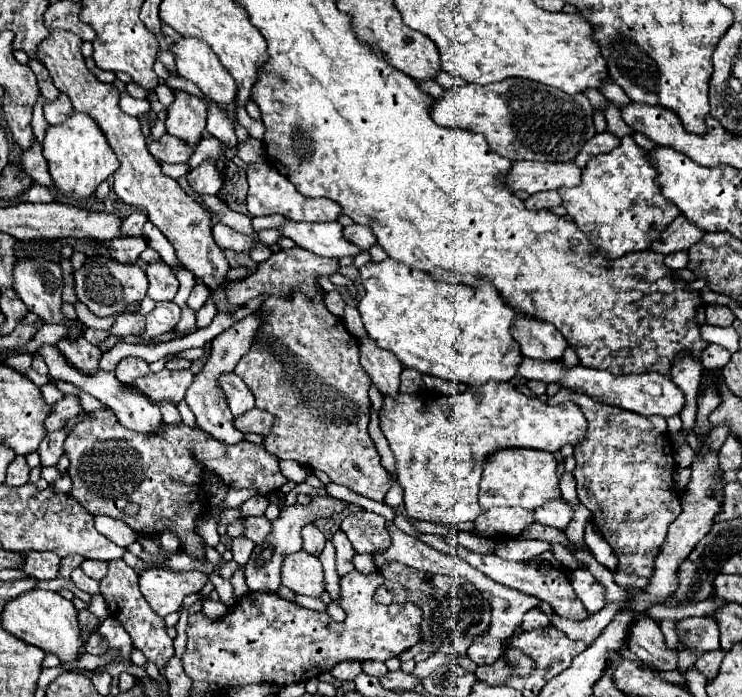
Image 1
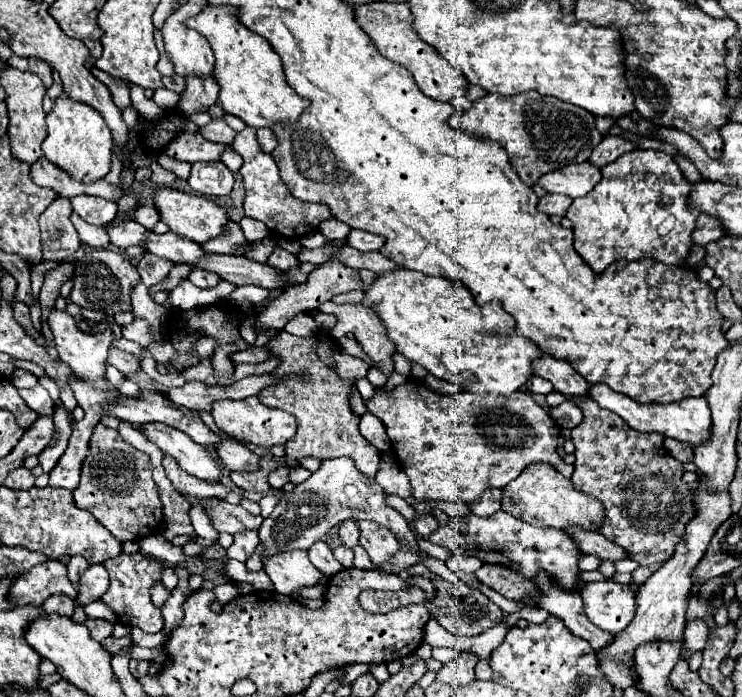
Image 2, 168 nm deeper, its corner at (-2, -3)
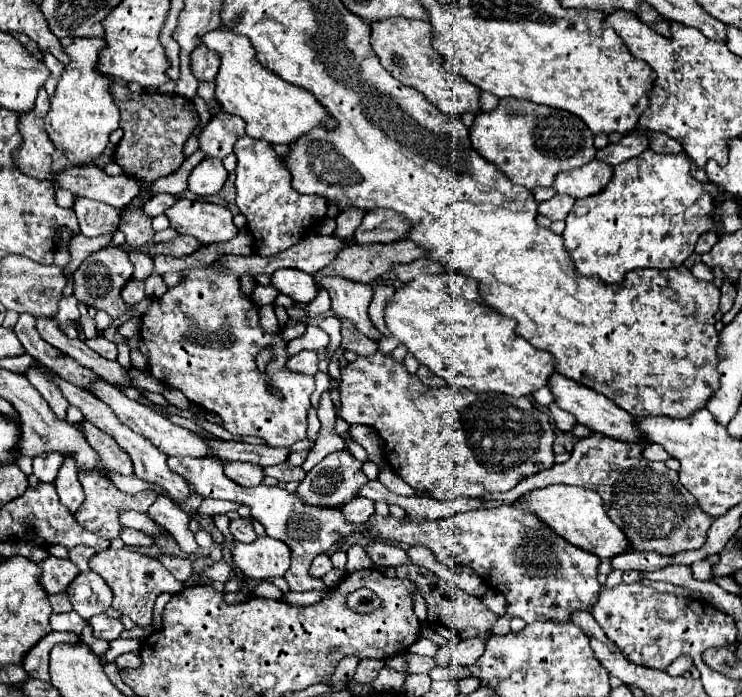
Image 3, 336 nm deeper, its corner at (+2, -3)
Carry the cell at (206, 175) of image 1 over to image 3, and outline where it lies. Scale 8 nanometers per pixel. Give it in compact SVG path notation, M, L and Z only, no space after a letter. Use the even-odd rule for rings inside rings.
M202 160L188 178L188 190L198 196L218 194L228 178L222 160Z

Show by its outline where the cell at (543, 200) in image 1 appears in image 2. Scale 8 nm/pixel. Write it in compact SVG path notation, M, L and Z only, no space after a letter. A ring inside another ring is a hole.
M546 194L544 198L540 198L538 202L538 210L544 212L544 214L558 214L558 216L564 216L566 210L570 208L572 204L572 198L568 196L562 196L562 194Z

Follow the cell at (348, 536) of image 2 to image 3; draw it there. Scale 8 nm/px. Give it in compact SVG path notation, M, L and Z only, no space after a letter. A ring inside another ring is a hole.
M360 496L360 498L344 504L342 506L342 514L344 514L344 520L348 524L360 526L360 524L364 524L364 520L368 520L368 516L374 514L374 502Z

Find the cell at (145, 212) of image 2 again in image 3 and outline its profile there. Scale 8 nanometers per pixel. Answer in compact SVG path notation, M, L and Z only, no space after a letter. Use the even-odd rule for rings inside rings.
M156 194L156 196L152 196L152 198L144 204L144 212L146 212L150 218L160 216L160 214L164 214L166 208L170 208L170 206L174 204L174 200L176 200L176 196L172 196L172 194Z

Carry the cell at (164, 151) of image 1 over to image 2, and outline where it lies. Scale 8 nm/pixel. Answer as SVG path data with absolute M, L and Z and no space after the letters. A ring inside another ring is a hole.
M182 132L164 148L164 154L194 164L194 162L200 162L200 160L208 160L208 162L220 160L224 150L226 150L226 144L210 142L210 140L202 138L200 134Z

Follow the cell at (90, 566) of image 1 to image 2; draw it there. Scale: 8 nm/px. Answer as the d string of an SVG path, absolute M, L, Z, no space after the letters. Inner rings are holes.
M94 564L80 576L76 600L80 606L88 606L100 600L106 590L108 590L108 572L102 568L102 564Z

